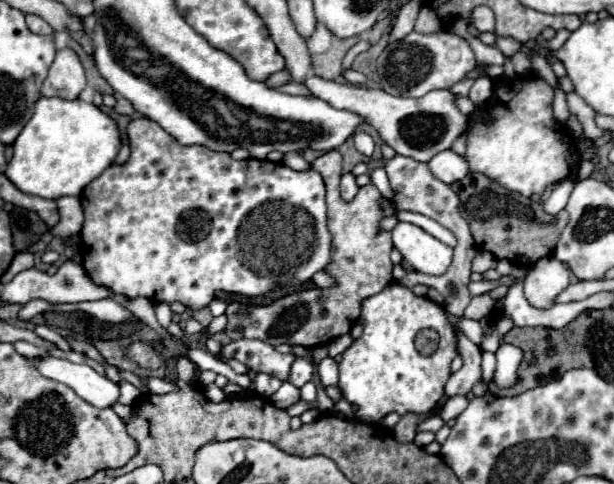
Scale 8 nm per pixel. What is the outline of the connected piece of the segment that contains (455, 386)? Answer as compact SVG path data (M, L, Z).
M457 327L457 349L459 355L463 357L463 367L453 373L445 385L445 395L453 397L453 395L467 395L473 385L481 379L481 349L471 343L461 329Z

